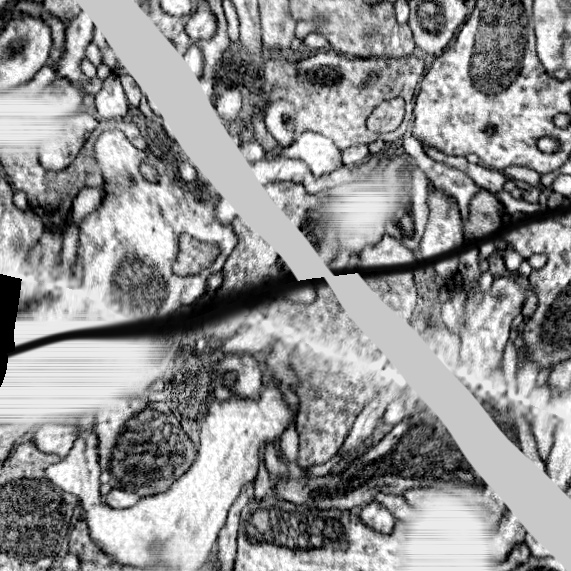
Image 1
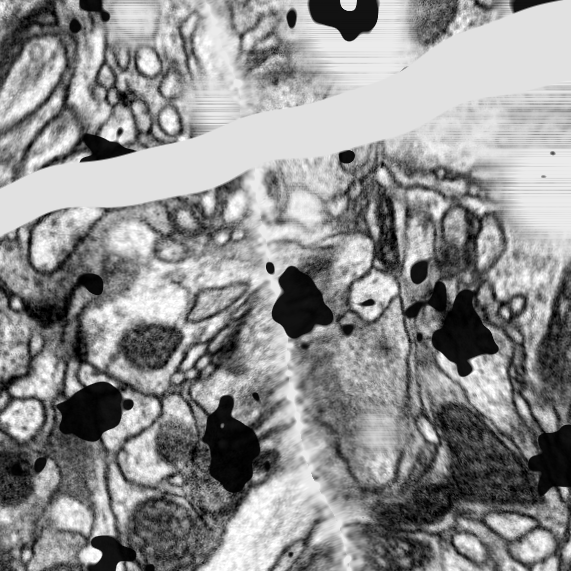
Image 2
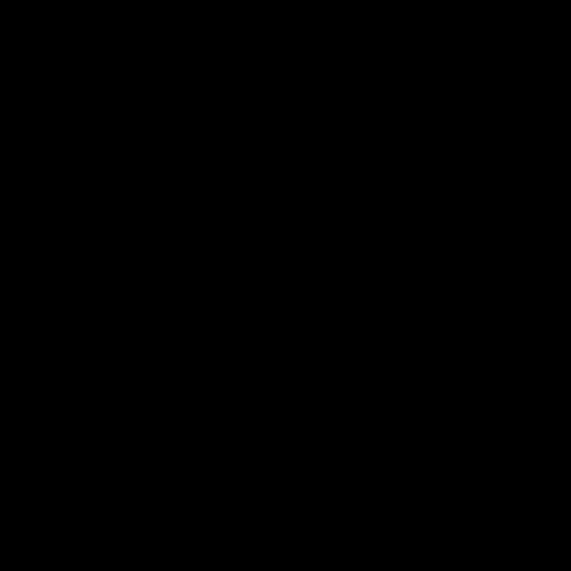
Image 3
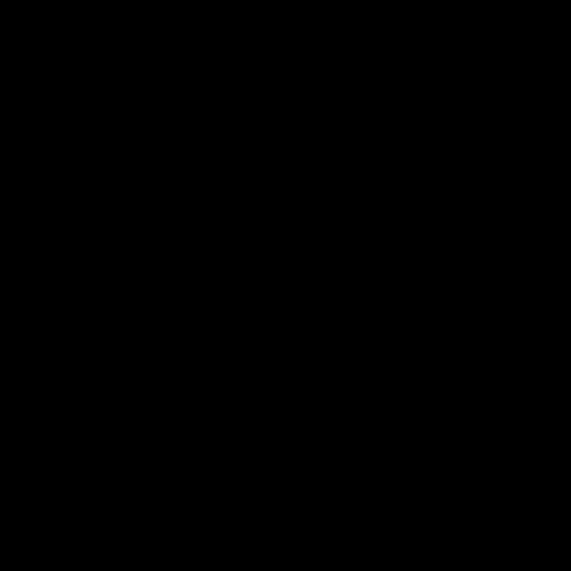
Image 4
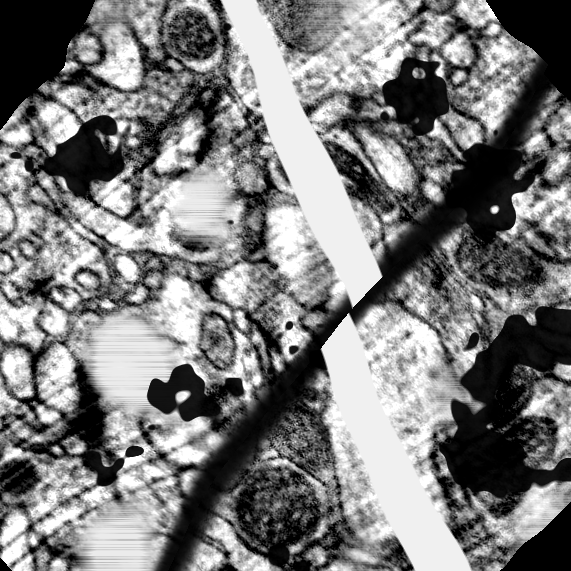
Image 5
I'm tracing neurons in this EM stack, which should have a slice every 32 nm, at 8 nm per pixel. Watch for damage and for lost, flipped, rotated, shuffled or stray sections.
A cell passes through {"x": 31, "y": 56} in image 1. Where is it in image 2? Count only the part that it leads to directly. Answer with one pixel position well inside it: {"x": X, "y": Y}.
{"x": 39, "y": 70}

